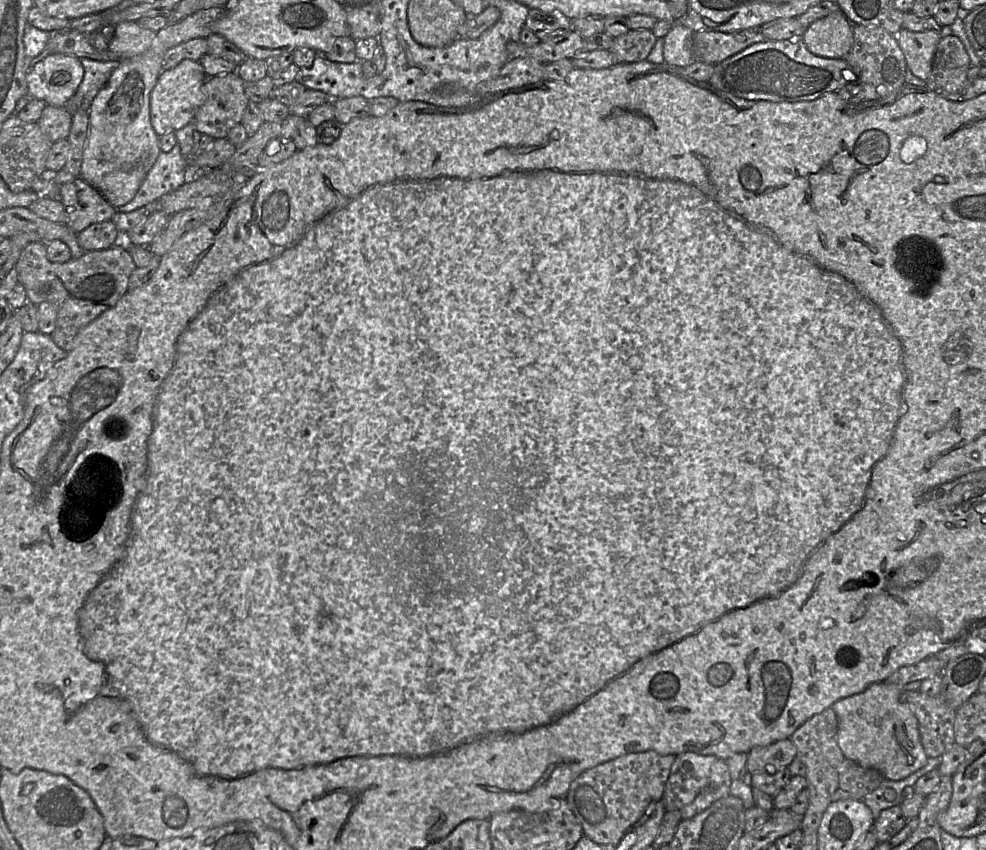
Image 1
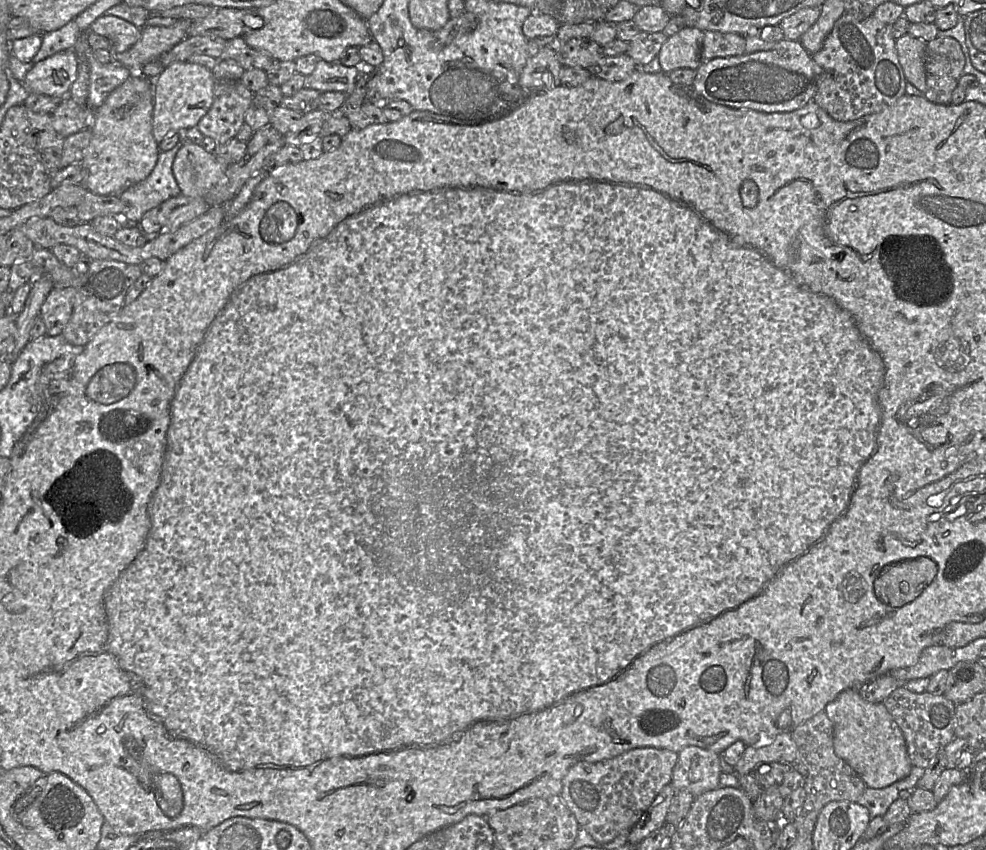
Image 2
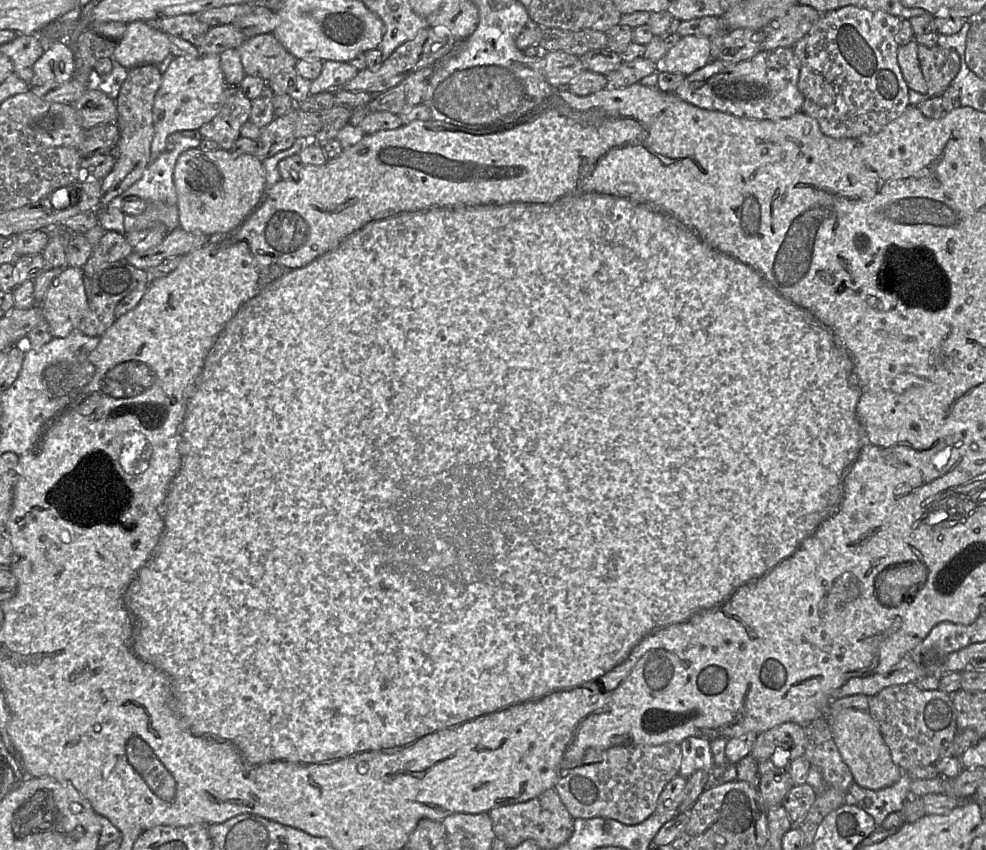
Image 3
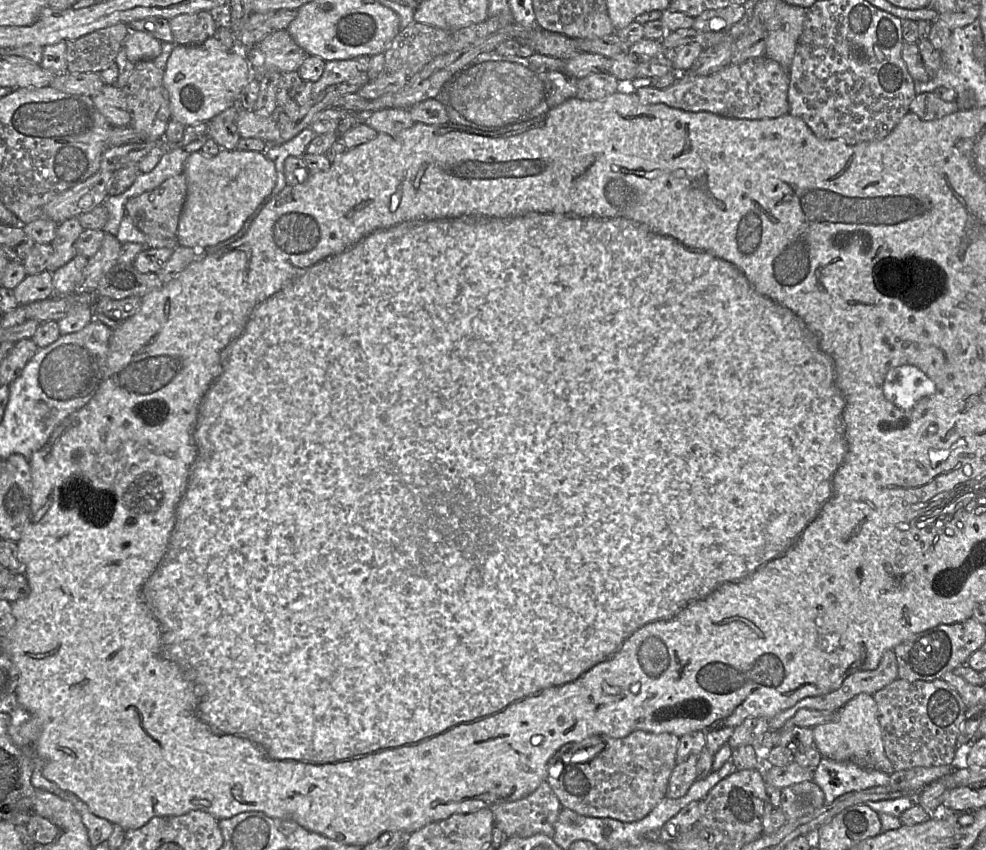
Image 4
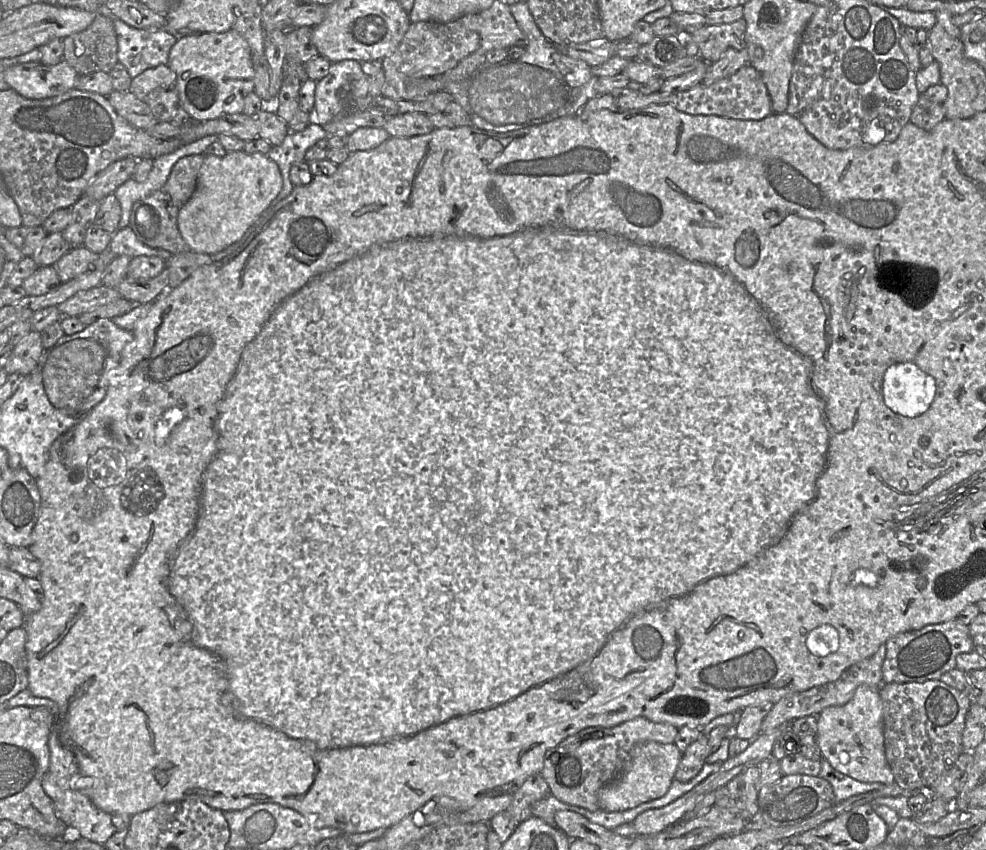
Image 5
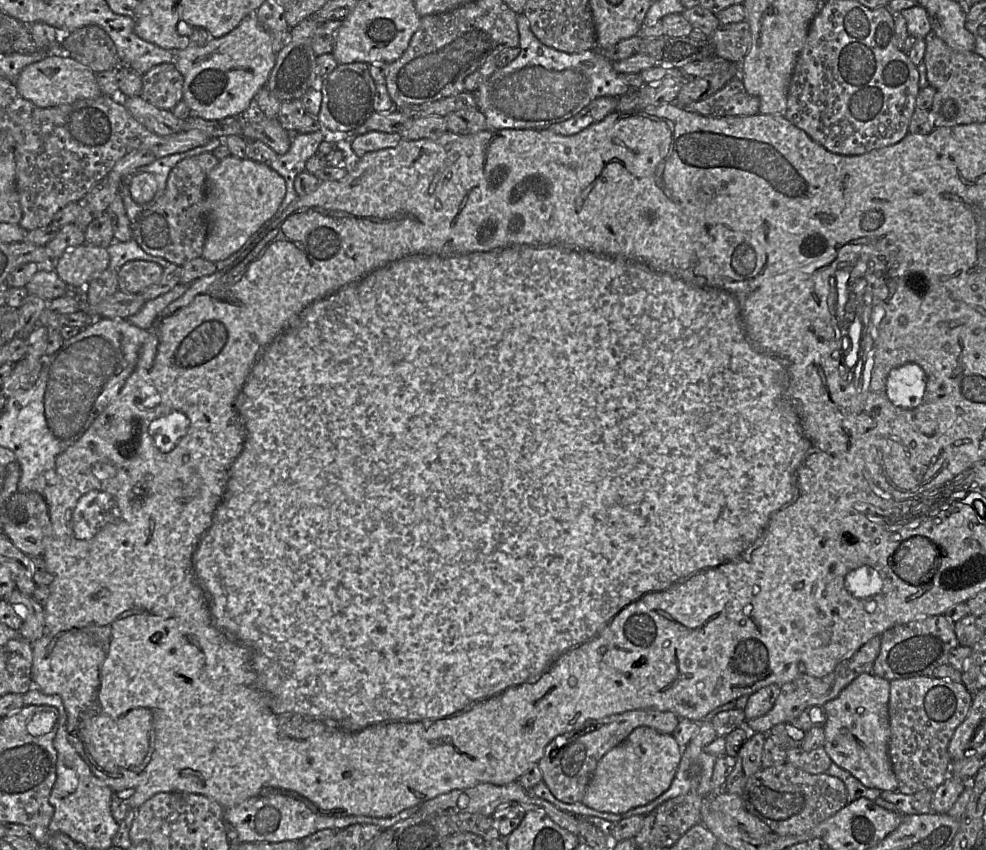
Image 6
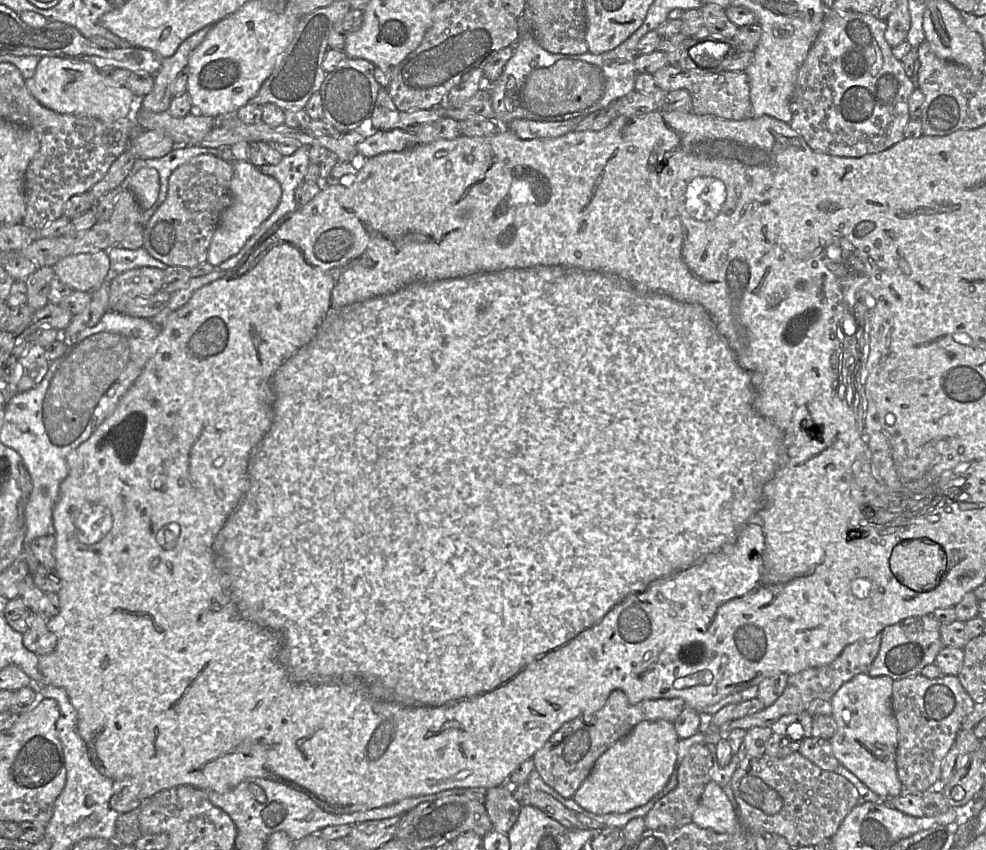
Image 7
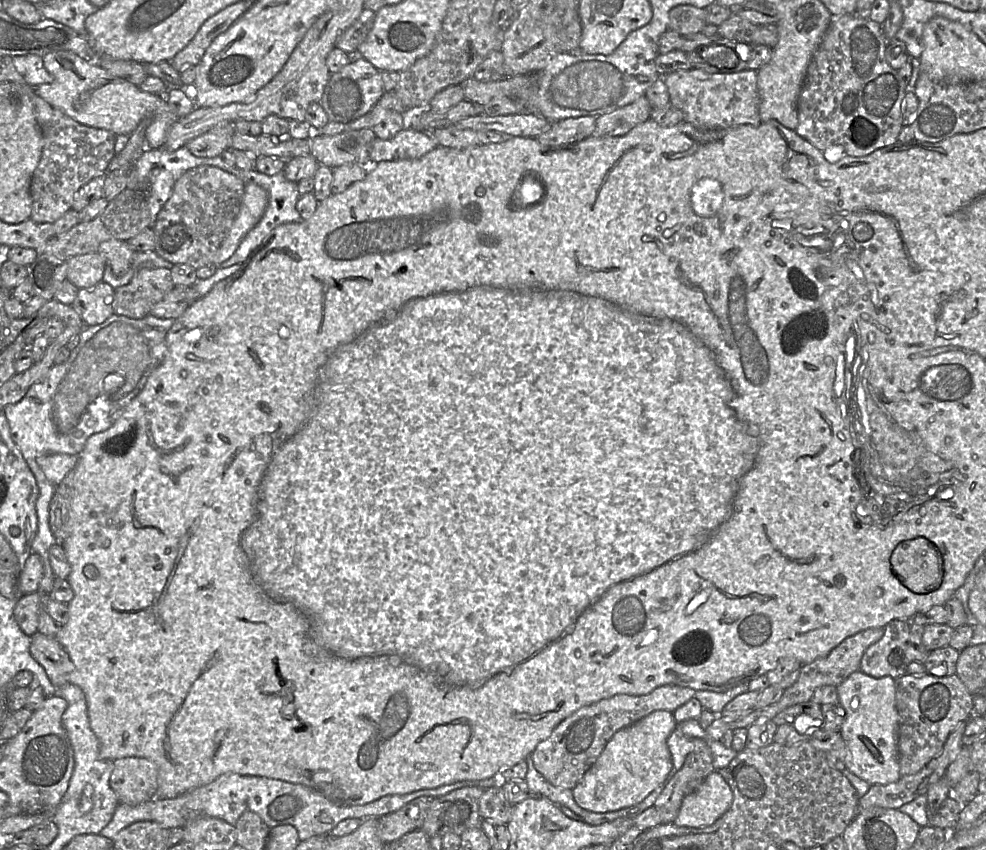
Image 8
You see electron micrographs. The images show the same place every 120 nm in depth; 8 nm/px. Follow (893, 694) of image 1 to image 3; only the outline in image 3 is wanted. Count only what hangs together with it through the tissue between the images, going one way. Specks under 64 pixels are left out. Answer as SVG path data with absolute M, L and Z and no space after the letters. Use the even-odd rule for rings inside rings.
M846 708L828 711L825 718L830 725L840 755L851 770L855 783L864 788L878 790L895 784L901 778L904 771L892 761L879 725L868 711Z

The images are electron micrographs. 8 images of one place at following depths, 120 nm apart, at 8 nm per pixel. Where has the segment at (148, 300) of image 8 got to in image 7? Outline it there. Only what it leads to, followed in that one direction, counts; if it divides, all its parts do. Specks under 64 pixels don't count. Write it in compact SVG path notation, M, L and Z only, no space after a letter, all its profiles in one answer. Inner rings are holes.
M140 267L115 277L110 283L109 311L125 314L131 300L155 295L161 289L164 274L159 268Z

